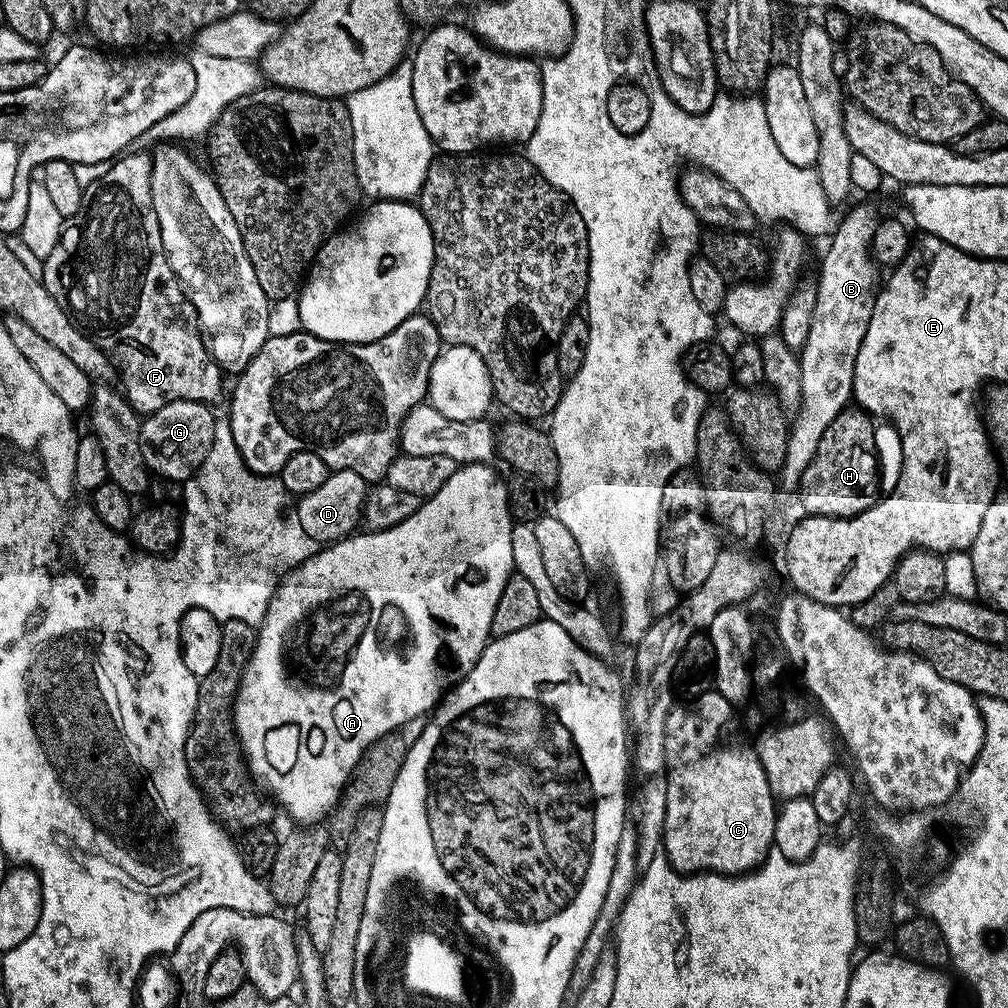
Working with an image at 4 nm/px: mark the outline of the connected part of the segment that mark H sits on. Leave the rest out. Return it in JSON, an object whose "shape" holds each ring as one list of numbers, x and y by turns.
{"shape":[[849,406,842,409,838,418,826,426,826,434,822,434,822,442,818,442,818,450,814,450,814,458,810,466,802,474,798,491,800,504,810,516,839,516,847,518,865,512,874,506,878,499,876,493,876,428,873,417,859,406]]}

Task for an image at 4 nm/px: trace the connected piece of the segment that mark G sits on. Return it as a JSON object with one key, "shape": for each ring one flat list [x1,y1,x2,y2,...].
{"shape":[[178,400,163,406,156,413,145,415,140,425,140,441,142,458,149,473,168,480,191,480,212,449,217,417,212,416,211,411,213,409,209,405,198,401]]}

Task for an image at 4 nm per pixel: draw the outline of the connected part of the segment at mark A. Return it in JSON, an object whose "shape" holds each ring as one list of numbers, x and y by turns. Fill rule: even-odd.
{"shape":[[488,462,459,465,456,472,450,474,446,486,427,497,420,508,410,518,406,518,406,522,398,522,398,526,381,532,364,530,360,532,361,536,351,534,343,540,321,547,310,559,288,573,276,588,268,612,259,621,256,645,236,695,232,720,236,723,236,739,244,754,248,775,283,811,285,808,297,820,297,825,319,825,342,799,344,787,352,771,360,767,365,750,378,742,378,738,410,722,410,718,431,713,445,693,474,667,484,647,490,643,494,606,498,606,502,586,506,586,506,582,514,575,514,546,510,544,514,517,512,507,508,505,508,484,500,481,499,474,492,466]]}

